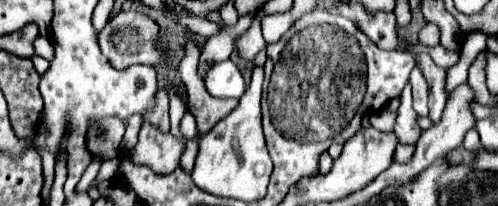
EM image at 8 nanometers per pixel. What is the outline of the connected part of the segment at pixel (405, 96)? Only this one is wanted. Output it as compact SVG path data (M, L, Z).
M406 84L400 96L402 104L398 108L398 118L394 124L394 134L398 136L400 142L404 144L414 144L420 138L420 128L416 124L416 112L412 108L412 86Z

